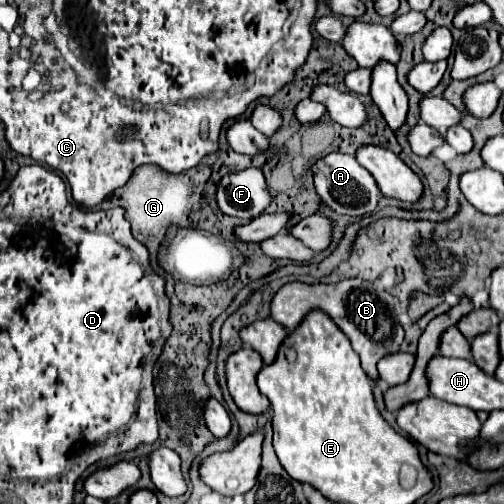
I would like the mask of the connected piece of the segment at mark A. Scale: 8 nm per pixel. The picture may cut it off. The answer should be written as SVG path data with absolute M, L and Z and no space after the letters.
M328 153L316 165L312 165L312 175L314 175L314 187L320 199L332 207L334 211L342 215L352 215L352 217L362 217L362 215L372 215L378 207L378 185L374 177L356 161L354 155L344 155L344 153Z

